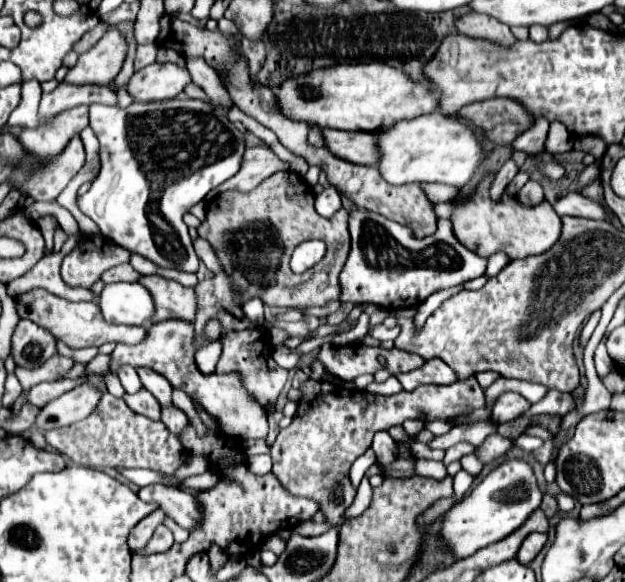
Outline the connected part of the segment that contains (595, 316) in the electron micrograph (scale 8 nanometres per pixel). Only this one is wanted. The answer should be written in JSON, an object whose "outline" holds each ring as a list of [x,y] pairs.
{"outline":[[[595,310],[595,312],[591,314],[591,318],[587,320],[587,324],[583,326],[583,330],[581,330],[581,344],[587,342],[587,336],[591,336],[591,332],[595,330],[595,326],[599,324],[599,318],[601,318],[601,310]]]}

